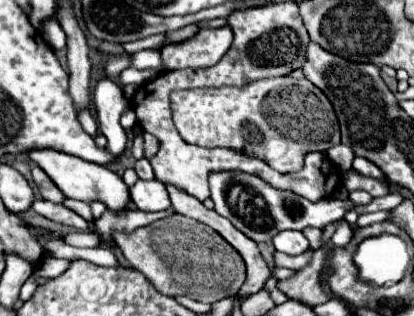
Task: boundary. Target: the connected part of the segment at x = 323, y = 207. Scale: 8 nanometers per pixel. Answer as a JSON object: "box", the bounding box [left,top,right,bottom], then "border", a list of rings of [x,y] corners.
{"box":[209,171,347,243],"border":[[[213,171],[209,173],[209,189],[211,199],[215,203],[215,211],[227,217],[243,235],[253,239],[255,243],[271,241],[273,235],[285,229],[305,229],[305,227],[325,227],[331,221],[339,221],[347,211],[347,201],[329,197],[317,203],[295,195],[293,191],[275,189],[267,181],[257,175],[243,173],[243,171]]]}

